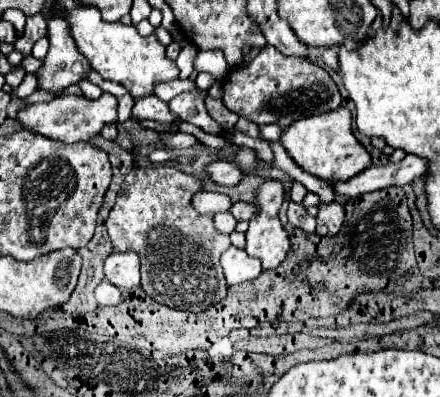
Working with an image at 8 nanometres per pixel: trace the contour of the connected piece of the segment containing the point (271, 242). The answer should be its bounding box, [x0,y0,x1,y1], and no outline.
[246,178,290,270]

